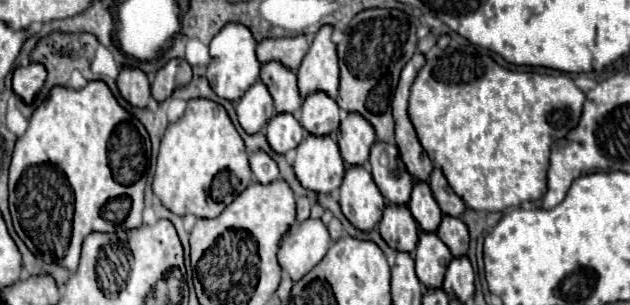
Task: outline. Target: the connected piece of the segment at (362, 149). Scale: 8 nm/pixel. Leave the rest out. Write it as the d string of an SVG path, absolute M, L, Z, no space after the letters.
M349 112L343 116L337 130L337 144L347 164L365 164L369 160L369 150L373 142L375 130L367 120L363 120L363 116L359 116L357 112Z

